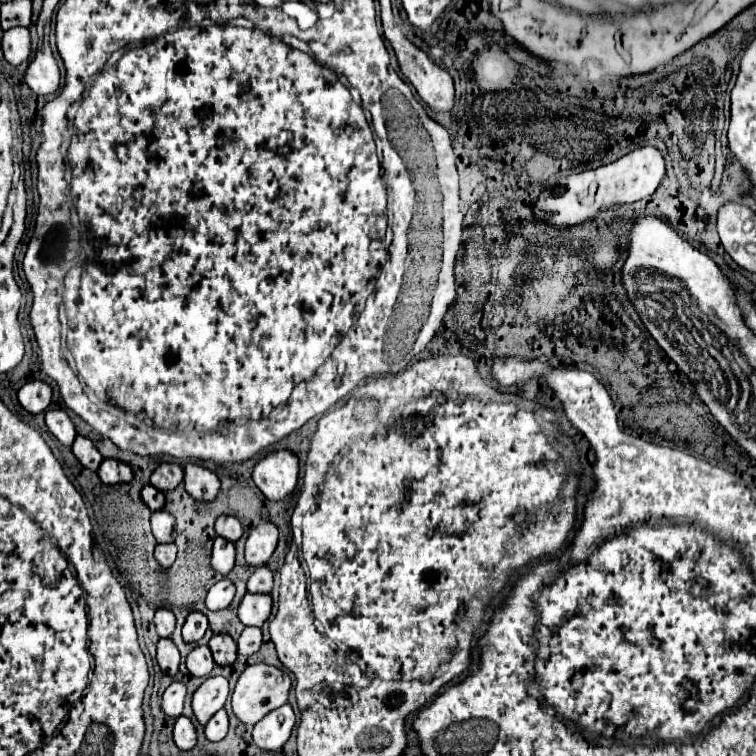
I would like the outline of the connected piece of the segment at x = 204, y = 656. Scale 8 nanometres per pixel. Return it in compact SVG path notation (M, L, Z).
M206 645L192 649L190 655L186 657L186 667L188 667L190 675L208 677L208 673L210 673L212 667L214 667L214 659L212 659L210 649L208 649Z

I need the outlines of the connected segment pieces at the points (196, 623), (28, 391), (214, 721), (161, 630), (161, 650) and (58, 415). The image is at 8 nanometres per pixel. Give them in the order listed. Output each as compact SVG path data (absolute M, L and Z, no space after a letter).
M192 611L188 617L186 617L186 623L182 627L182 637L186 643L196 643L204 637L208 629L208 619L204 613L198 613L198 611Z
M28 381L18 391L18 401L28 413L42 413L48 409L52 399L52 389L44 381Z
M220 709L204 727L204 735L208 741L222 741L228 731L228 715L224 709Z
M158 609L156 617L154 617L154 623L156 623L156 631L158 631L160 637L170 637L174 627L176 627L176 617L168 609Z
M160 639L160 641L158 641L156 661L158 661L160 669L162 669L166 675L170 675L170 677L176 677L176 675L178 675L180 653L178 653L176 645L172 643L172 639Z
M54 409L54 411L46 411L46 427L50 429L50 433L62 443L62 445L72 445L76 439L76 429L72 419L66 415L66 411L62 409Z

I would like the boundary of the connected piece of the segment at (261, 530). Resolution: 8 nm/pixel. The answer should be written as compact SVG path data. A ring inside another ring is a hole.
M264 521L250 531L246 539L246 563L252 567L262 567L272 557L278 543L278 529L274 523Z

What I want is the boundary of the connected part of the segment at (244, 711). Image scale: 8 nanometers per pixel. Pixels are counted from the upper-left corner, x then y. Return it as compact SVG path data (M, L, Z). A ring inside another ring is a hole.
M248 665L232 693L232 711L244 725L256 725L288 701L290 677L272 665Z

